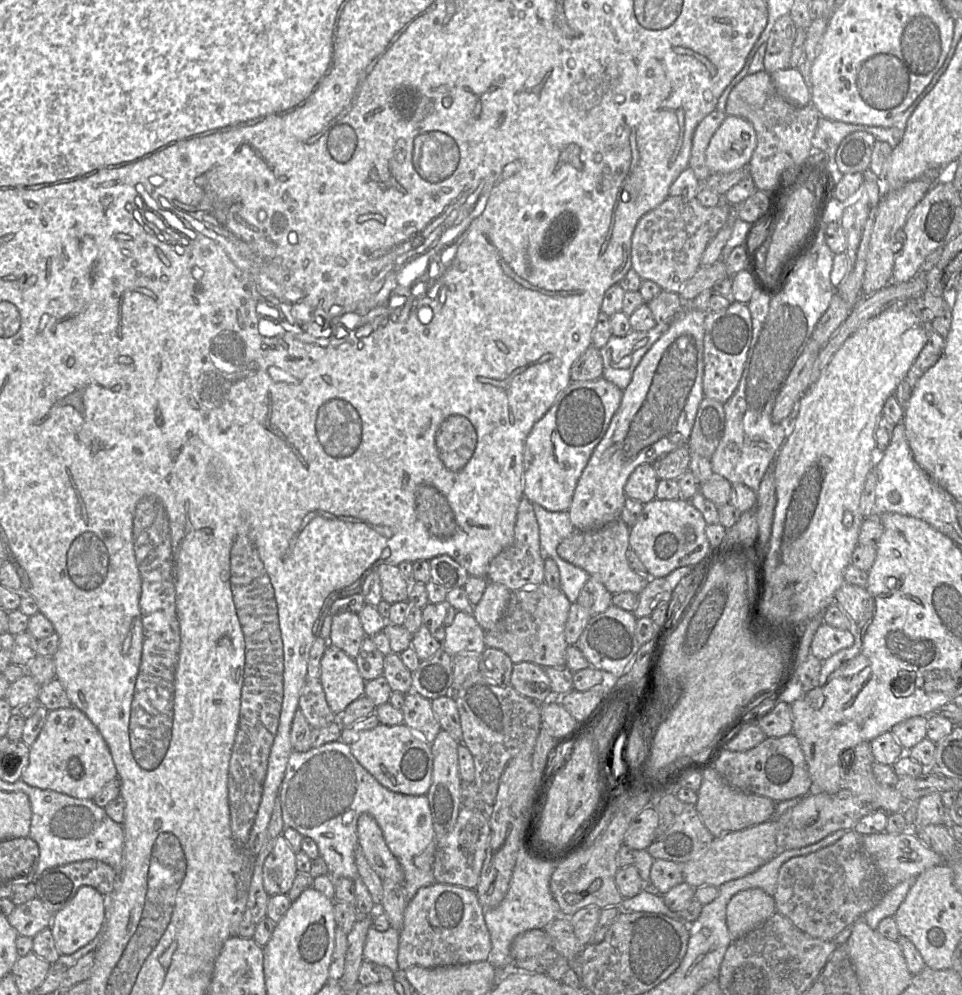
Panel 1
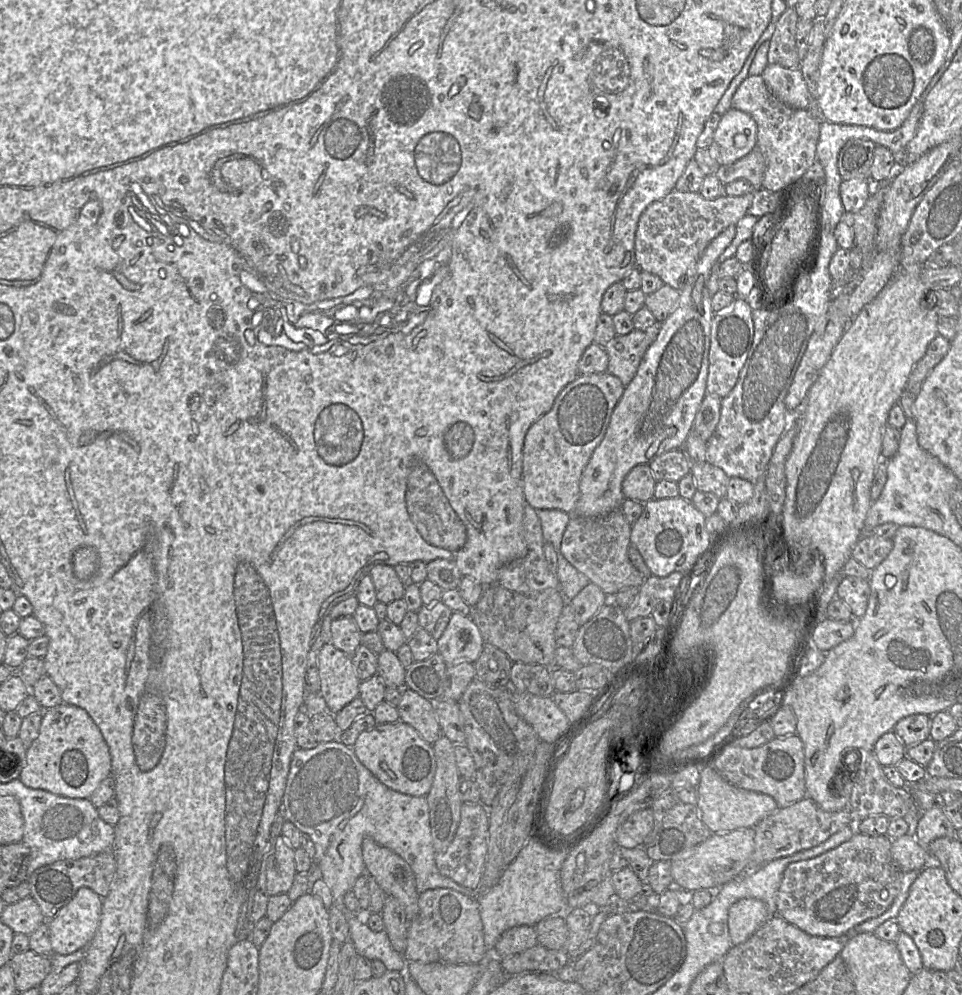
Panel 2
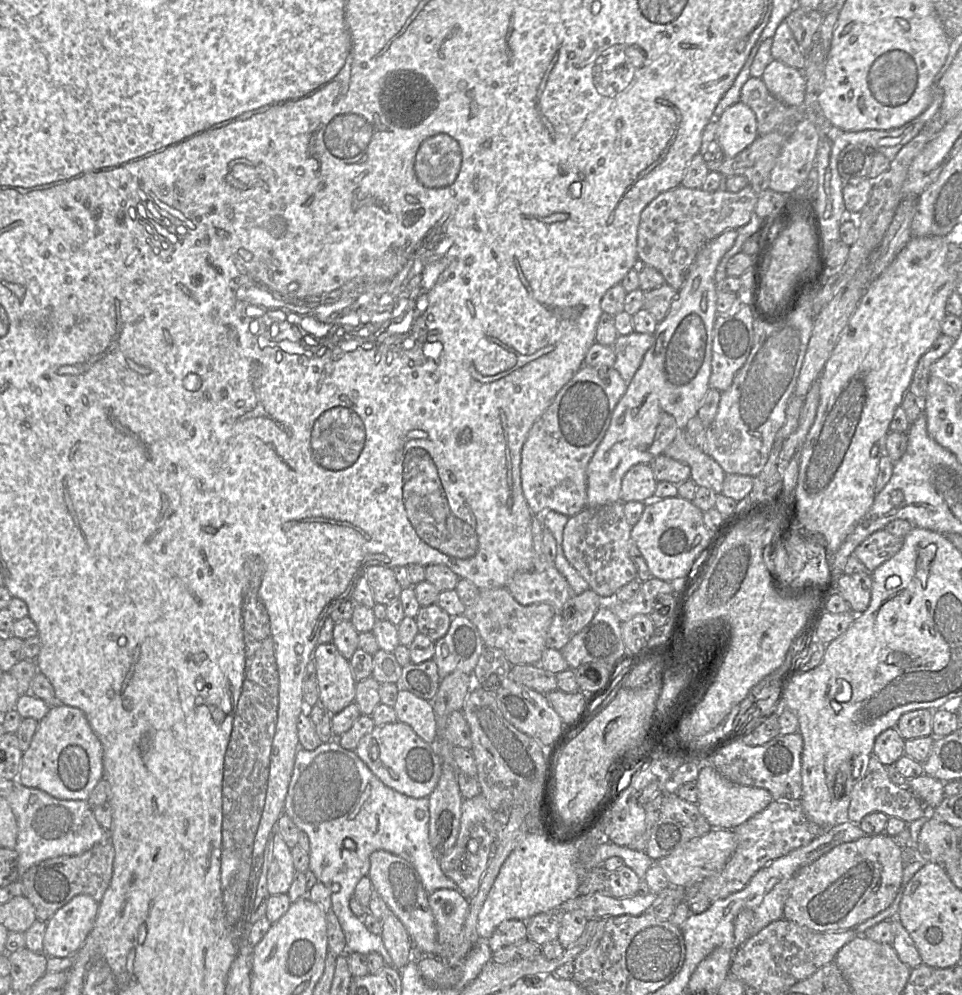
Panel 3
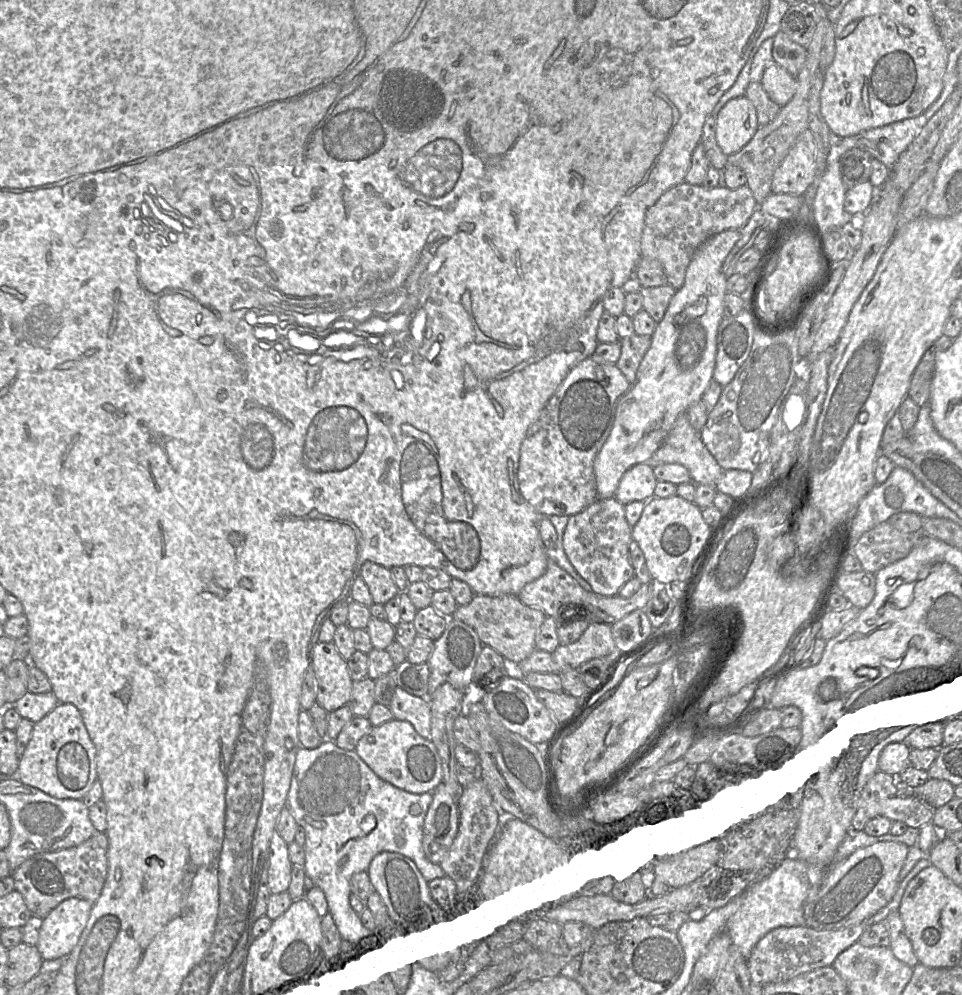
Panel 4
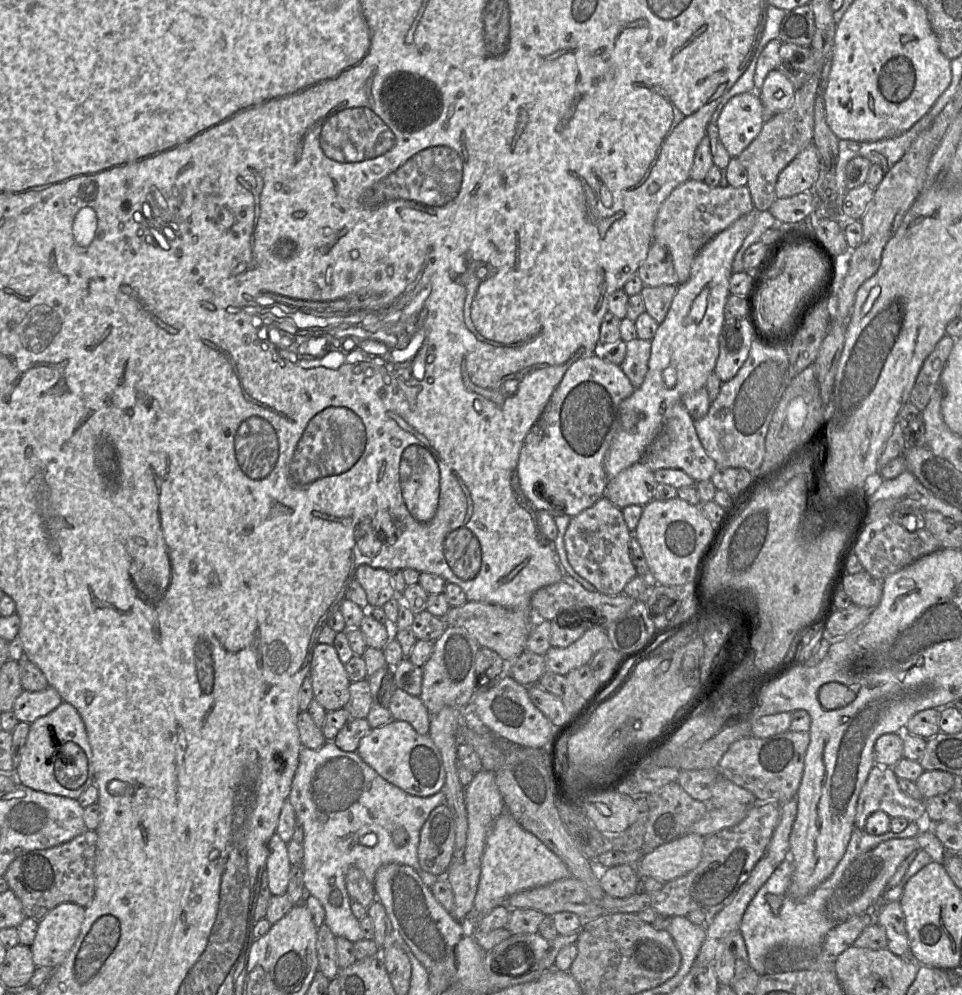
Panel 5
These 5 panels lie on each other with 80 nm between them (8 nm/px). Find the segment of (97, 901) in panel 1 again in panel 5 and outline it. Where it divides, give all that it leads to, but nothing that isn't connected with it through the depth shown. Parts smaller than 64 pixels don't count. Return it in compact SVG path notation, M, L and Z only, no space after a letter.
M63 902L50 910L38 923L31 950L36 967L55 969L73 947L81 930L85 908Z

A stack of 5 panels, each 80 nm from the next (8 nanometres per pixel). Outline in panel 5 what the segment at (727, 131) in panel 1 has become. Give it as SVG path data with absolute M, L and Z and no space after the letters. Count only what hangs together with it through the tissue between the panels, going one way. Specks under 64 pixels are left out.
M757 91L732 97L717 120L719 138L731 157L738 157L760 133L763 103Z

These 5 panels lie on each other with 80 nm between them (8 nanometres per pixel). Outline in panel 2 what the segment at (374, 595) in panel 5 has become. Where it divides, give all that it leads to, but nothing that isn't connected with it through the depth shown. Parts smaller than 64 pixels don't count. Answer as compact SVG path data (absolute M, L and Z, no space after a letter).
M377 564L368 572L374 583L378 601L389 604L403 598L406 584L404 584L391 565Z

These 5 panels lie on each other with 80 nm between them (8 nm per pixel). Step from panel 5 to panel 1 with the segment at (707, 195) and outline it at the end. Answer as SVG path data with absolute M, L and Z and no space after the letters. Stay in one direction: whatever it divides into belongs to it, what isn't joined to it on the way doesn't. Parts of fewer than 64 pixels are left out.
M668 196L659 206L646 213L637 223L631 240L632 265L642 280L657 283L662 290L679 293L682 286L701 266L702 255L714 236L726 224L733 205L725 198L716 206L705 207L696 198Z

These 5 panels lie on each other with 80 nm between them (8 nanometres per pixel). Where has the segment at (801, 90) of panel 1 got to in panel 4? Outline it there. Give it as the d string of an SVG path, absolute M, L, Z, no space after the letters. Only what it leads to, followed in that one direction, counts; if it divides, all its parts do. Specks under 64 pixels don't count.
M774 61L765 69L761 83L771 100L780 107L788 104L797 90L797 78Z

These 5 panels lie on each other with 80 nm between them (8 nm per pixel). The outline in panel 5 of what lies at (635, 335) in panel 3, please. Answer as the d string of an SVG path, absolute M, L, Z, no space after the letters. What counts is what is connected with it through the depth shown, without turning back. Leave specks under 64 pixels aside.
M640 338L626 342L627 350L621 369L629 378L635 389L639 388L648 371L648 361L651 354L651 340Z

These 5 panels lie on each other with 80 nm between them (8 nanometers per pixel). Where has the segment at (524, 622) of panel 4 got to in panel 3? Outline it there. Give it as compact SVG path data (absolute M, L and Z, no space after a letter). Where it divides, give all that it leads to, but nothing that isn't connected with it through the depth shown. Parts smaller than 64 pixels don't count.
M506 587L483 589L474 605L463 613L478 629L485 646L499 648L514 665L535 665L547 648L546 636L555 616L547 603L522 605Z

